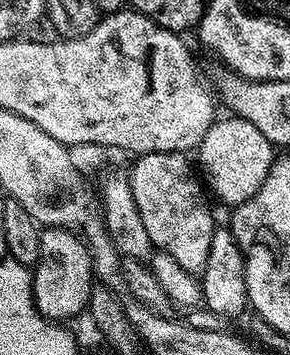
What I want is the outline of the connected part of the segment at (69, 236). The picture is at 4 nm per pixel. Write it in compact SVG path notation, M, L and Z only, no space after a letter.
M53 224L41 229L38 260L32 270L32 291L38 312L51 322L67 323L67 318L76 318L87 311L93 285L92 251L88 243L76 231L62 226Z

